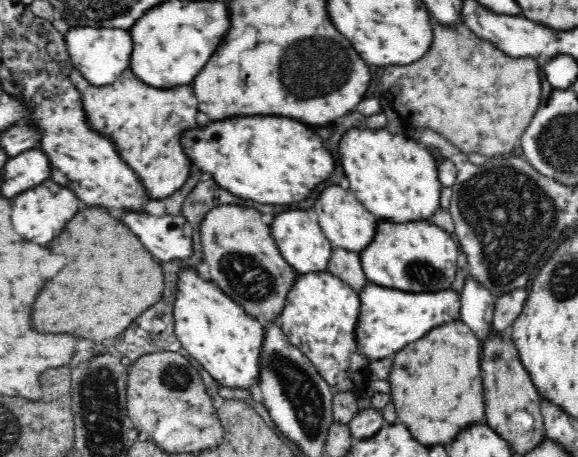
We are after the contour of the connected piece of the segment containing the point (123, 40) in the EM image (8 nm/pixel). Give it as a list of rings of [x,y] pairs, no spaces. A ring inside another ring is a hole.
[[[89,26],[71,27],[64,35],[72,64],[88,82],[96,86],[109,85],[130,66],[132,56],[132,36],[128,30],[114,28],[94,28]]]

